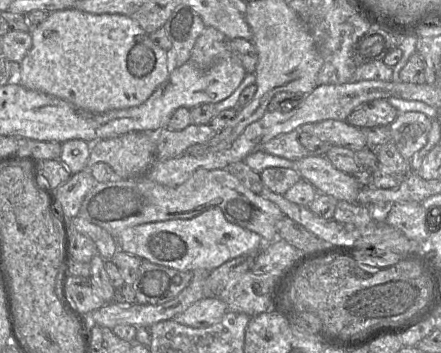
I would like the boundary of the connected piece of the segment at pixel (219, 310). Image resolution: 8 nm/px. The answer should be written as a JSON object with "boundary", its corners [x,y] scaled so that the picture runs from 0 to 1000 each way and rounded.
{"boundary":[[[465,841],[390,904],[438,929],[463,929],[494,915],[515,884],[515,864],[501,844]]]}

